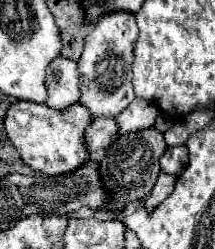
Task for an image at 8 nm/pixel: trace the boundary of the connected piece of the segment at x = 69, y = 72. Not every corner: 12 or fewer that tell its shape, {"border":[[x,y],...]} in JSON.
{"border":[[59,57],[49,67],[47,105],[57,111],[79,103],[79,69]]}

